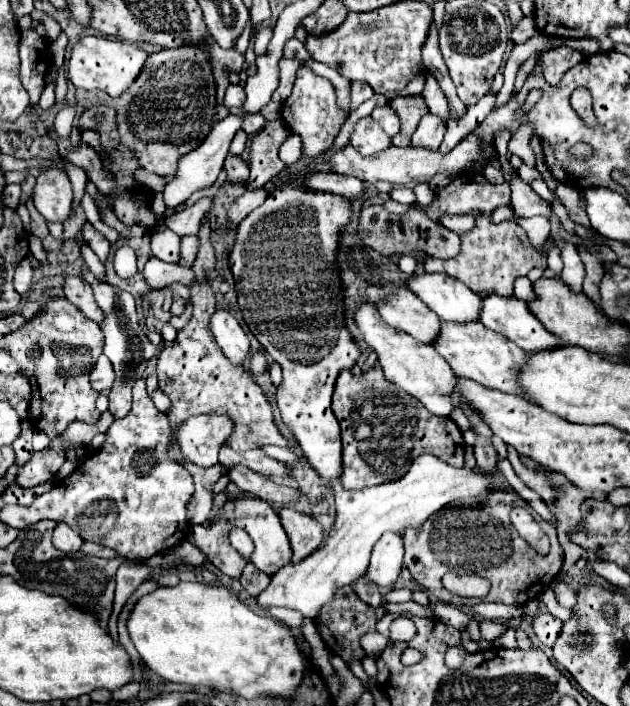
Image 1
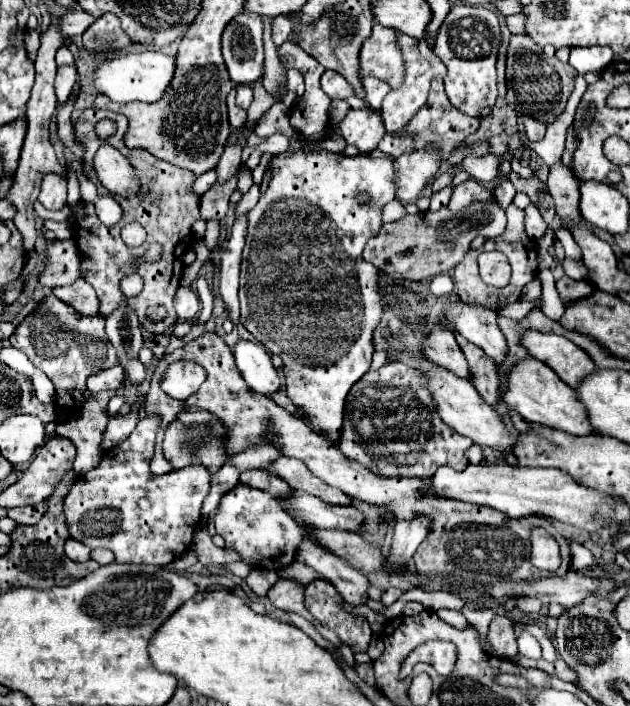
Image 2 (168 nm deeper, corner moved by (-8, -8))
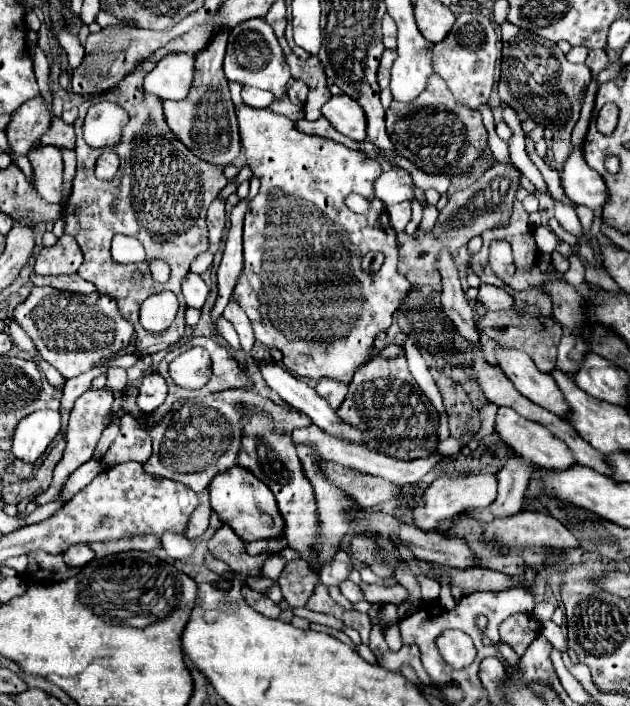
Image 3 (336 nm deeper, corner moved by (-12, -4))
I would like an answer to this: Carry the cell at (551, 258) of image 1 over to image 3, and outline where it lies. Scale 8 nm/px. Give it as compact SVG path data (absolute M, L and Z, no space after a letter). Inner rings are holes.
M550 218L550 230L552 230L552 232L554 232L557 238L560 238L562 242L568 242L570 246L576 246L578 240L576 240L572 234L568 234L568 232L566 232L558 222L556 222L556 218Z

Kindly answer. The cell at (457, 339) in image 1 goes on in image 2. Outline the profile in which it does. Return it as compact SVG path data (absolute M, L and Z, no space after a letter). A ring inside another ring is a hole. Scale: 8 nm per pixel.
M526 358L524 362L512 368L512 372L508 374L508 392L504 394L504 402L510 410L520 412L528 422L552 430L564 430L572 436L596 434L592 424L588 422L586 406L578 400L576 392L566 382L562 382L550 366L536 358Z

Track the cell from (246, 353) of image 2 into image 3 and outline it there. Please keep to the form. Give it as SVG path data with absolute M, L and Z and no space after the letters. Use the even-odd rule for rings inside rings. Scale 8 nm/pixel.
M258 360L256 366L258 366L258 370L260 370L260 376L262 376L264 382L268 384L268 388L274 390L274 392L276 392L288 406L292 406L292 408L304 412L306 416L310 416L312 422L314 422L318 428L322 428L324 432L330 432L330 434L334 434L334 436L338 436L338 438L344 438L344 440L348 440L348 442L364 444L362 434L360 434L358 430L354 430L352 426L344 424L344 422L338 418L338 414L328 406L328 402L326 402L324 398L320 398L320 396L316 394L316 390L314 390L310 384L306 384L304 380L292 376L284 366L280 366L280 364L276 364L276 362L270 362L270 360Z

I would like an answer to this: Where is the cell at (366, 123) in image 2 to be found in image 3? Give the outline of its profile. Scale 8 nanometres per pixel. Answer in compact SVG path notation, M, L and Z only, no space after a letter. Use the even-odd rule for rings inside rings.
M346 94L332 96L322 108L322 116L328 118L330 124L344 136L348 136L356 142L366 140L368 120L364 118L362 106L356 100L352 100L350 96L346 96Z

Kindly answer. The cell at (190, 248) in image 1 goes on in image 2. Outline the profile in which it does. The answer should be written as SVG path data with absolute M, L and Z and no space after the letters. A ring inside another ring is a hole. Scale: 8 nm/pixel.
M209 220L206 222L206 232L204 236L204 242L209 249L213 251L218 243L218 238L220 236L220 221L218 220Z

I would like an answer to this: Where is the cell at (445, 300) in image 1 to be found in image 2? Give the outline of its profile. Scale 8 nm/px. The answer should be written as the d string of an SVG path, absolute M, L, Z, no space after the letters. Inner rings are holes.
M458 304L446 306L446 318L452 322L454 332L480 346L496 364L502 364L506 360L508 344L496 324L496 312L482 306Z

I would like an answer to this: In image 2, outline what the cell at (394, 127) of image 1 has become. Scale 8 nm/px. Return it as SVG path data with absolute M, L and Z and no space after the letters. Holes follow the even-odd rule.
M396 30L396 44L402 50L402 58L404 58L404 82L398 90L388 92L388 96L382 100L382 120L388 132L396 132L402 130L410 118L416 114L416 110L420 110L428 98L428 90L430 90L430 82L434 76L444 76L444 64L440 62L440 58L436 58L436 54L428 48L426 40L416 40L412 36L402 34L400 30Z

